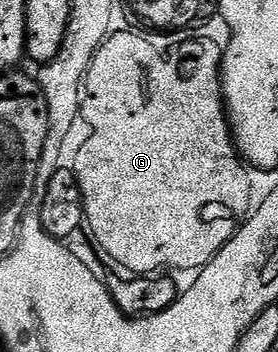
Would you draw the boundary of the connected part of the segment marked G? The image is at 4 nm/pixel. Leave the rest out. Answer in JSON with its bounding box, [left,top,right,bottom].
[77,21,251,271]

